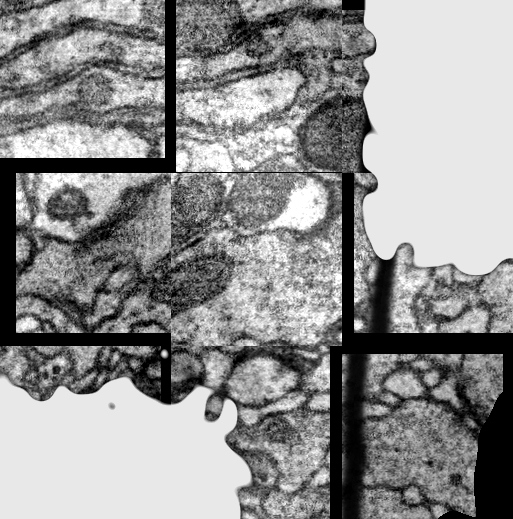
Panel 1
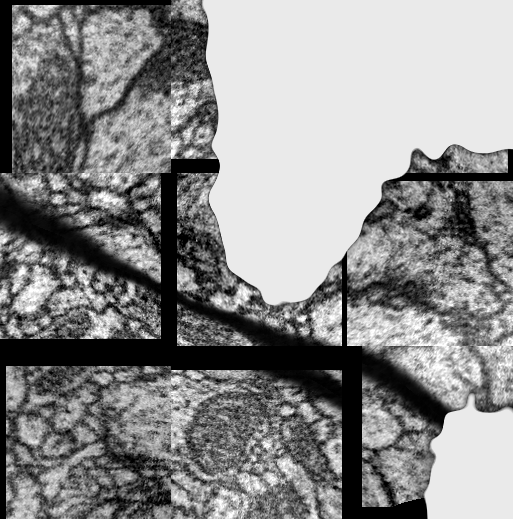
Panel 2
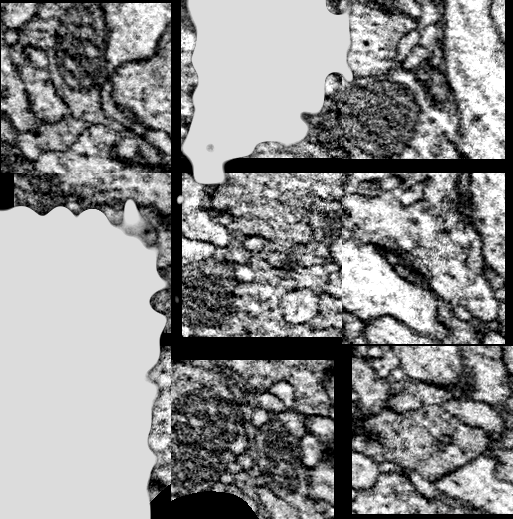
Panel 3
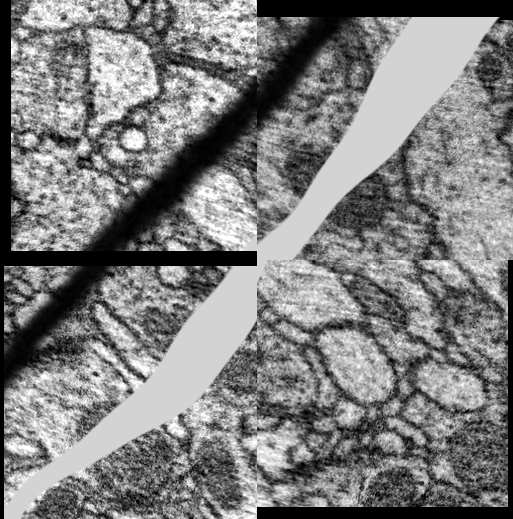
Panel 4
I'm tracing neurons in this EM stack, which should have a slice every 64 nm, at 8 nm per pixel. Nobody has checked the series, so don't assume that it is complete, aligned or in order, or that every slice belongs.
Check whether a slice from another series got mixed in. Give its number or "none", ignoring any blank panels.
1

